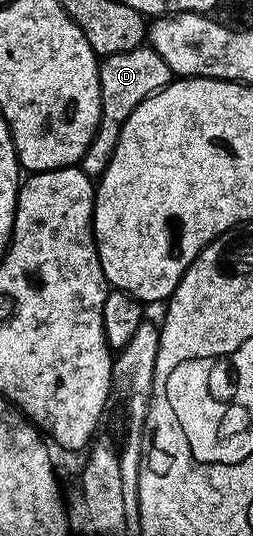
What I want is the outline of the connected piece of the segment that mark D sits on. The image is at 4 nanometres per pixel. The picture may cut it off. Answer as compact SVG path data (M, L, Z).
M151 46L126 50L122 54L110 54L103 57L99 65L100 125L96 127L96 136L78 165L80 171L93 178L99 178L106 170L106 166L110 166L110 158L114 154L126 118L130 118L130 114L138 110L138 106L146 97L161 92L174 79L170 66L162 62L162 54L158 54Z

